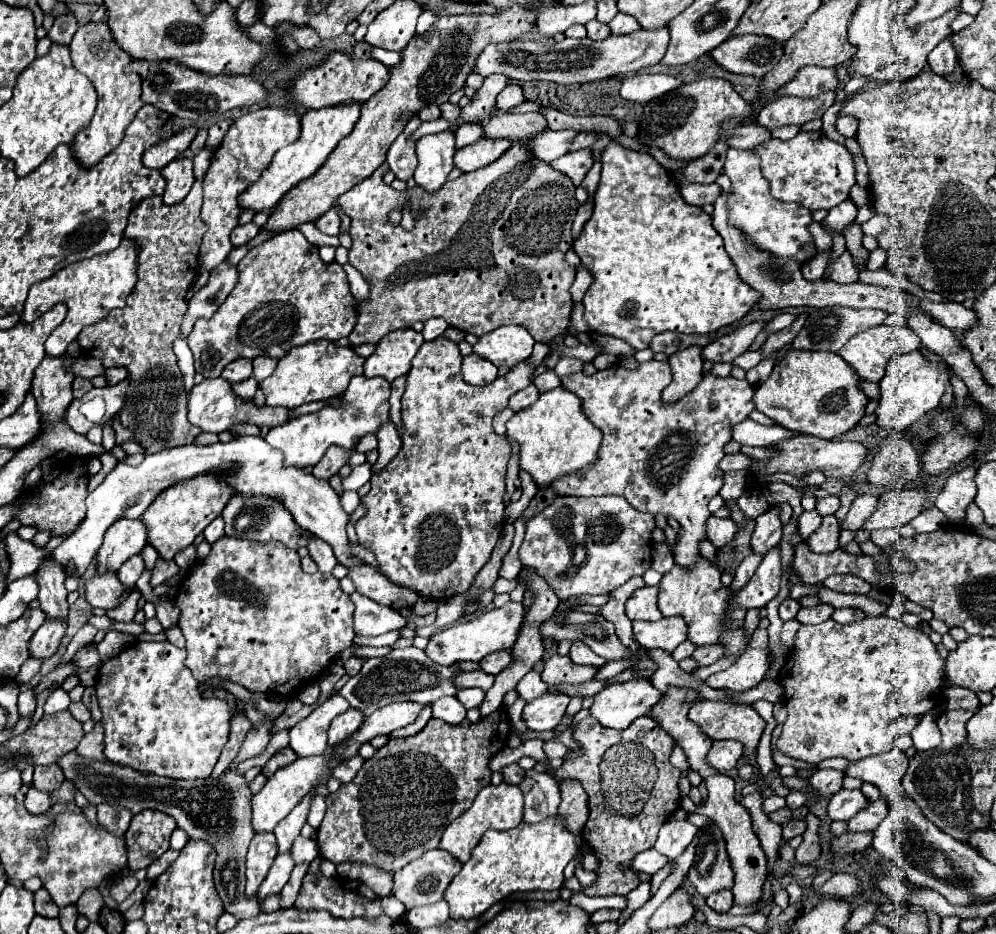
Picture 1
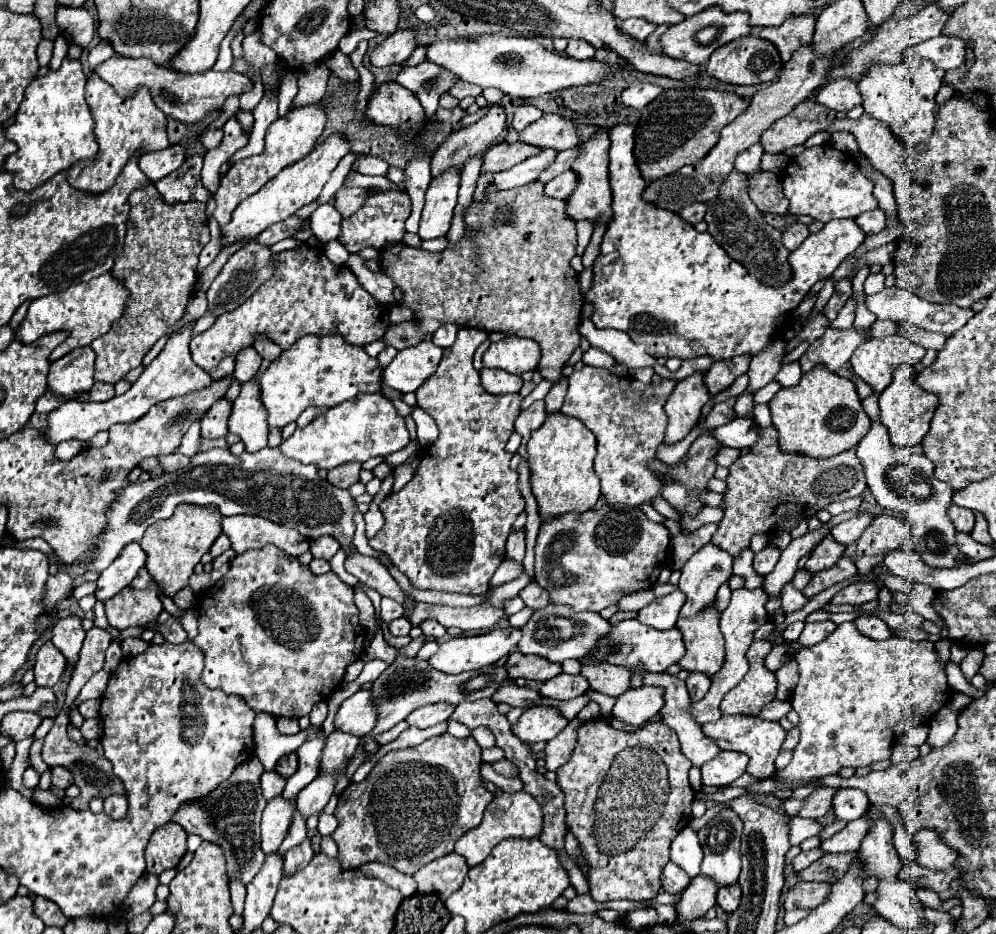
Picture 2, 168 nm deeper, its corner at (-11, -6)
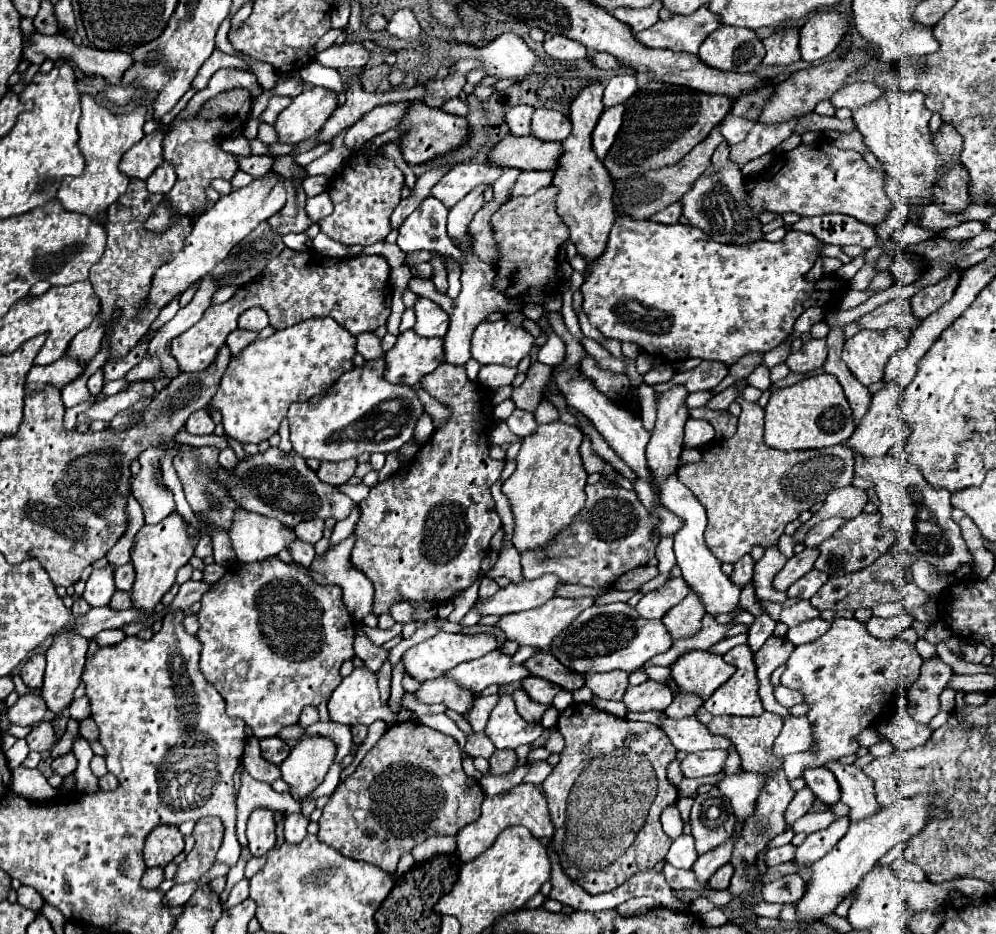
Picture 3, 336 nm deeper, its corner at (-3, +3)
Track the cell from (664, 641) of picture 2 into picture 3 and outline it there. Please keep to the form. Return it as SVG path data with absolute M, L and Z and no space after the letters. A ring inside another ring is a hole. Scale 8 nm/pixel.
M610 603L610 605L592 605L584 613L572 621L572 625L560 633L550 647L550 653L558 657L558 661L566 667L576 669L578 673L586 671L636 671L648 659L658 653L664 653L672 647L672 637L668 637L668 629L660 619L642 619L636 617L636 609L628 603Z

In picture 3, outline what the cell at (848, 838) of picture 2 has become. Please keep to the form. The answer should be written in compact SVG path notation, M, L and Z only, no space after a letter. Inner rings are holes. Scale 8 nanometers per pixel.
M838 817L830 827L810 833L806 841L796 849L796 861L800 865L812 865L820 857L824 857L848 831L848 817Z

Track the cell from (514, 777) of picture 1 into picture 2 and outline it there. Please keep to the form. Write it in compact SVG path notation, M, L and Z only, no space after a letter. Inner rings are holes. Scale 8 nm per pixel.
M502 758L502 760L498 760L498 762L492 762L492 768L494 768L498 774L506 776L506 778L518 776L518 768L516 768L510 760L506 760L506 758Z

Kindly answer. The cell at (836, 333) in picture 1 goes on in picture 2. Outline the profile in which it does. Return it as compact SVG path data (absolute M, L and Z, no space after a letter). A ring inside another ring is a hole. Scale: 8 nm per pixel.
M828 328L822 338L812 342L808 350L800 356L798 364L802 372L810 372L814 366L826 366L828 370L838 370L844 366L856 346L860 346L866 340L866 334L852 328L852 330L832 330Z

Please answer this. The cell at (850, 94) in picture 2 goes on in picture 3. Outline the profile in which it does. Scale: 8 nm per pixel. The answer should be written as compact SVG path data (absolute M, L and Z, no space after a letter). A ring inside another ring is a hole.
M850 83L842 89L838 89L830 101L834 107L848 107L848 109L854 109L854 107L860 107L864 103L870 103L874 101L878 95L880 95L880 87L876 87L874 83Z

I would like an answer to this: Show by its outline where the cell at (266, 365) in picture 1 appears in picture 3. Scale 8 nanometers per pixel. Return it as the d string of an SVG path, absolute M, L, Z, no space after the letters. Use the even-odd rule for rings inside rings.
M252 307L248 311L244 311L238 319L238 327L240 329L248 329L248 331L260 331L264 327L268 327L268 315L258 309L258 307Z

